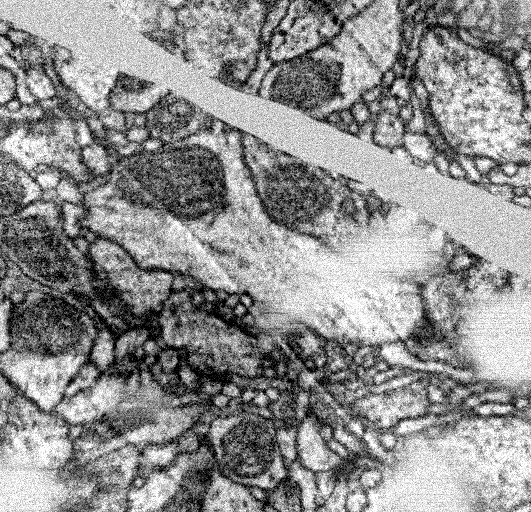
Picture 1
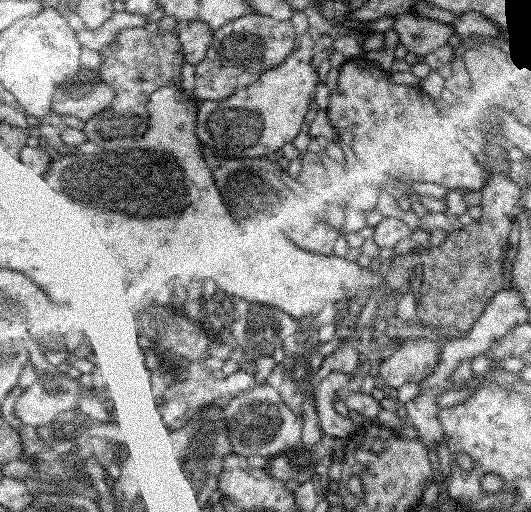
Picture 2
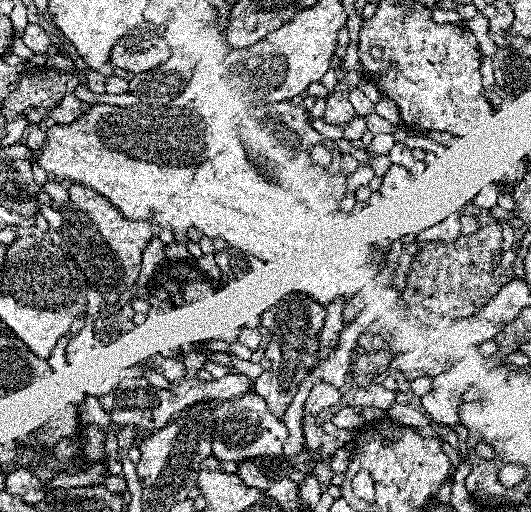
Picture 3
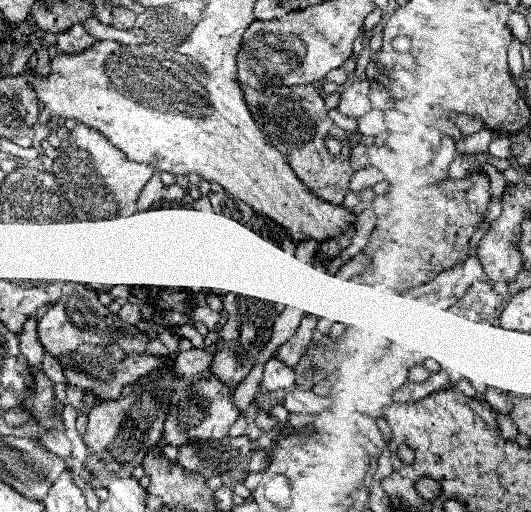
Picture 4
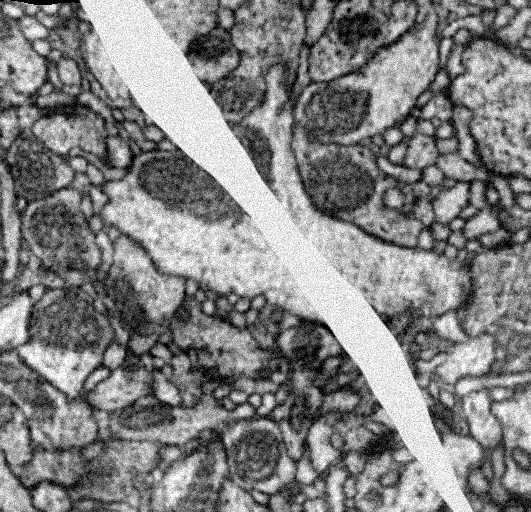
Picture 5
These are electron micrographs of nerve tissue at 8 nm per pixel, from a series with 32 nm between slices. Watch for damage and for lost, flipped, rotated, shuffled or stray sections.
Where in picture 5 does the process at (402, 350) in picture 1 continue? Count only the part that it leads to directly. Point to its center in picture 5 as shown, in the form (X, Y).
(448, 327)

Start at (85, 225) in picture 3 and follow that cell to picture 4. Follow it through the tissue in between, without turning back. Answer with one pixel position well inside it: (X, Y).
(106, 188)

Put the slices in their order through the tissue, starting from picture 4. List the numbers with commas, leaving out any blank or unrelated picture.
4, 3, 2, 5, 1

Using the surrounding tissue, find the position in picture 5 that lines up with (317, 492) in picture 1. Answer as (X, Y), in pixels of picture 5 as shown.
(345, 472)

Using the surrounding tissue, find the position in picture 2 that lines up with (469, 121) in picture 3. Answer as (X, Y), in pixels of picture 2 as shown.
(456, 171)

